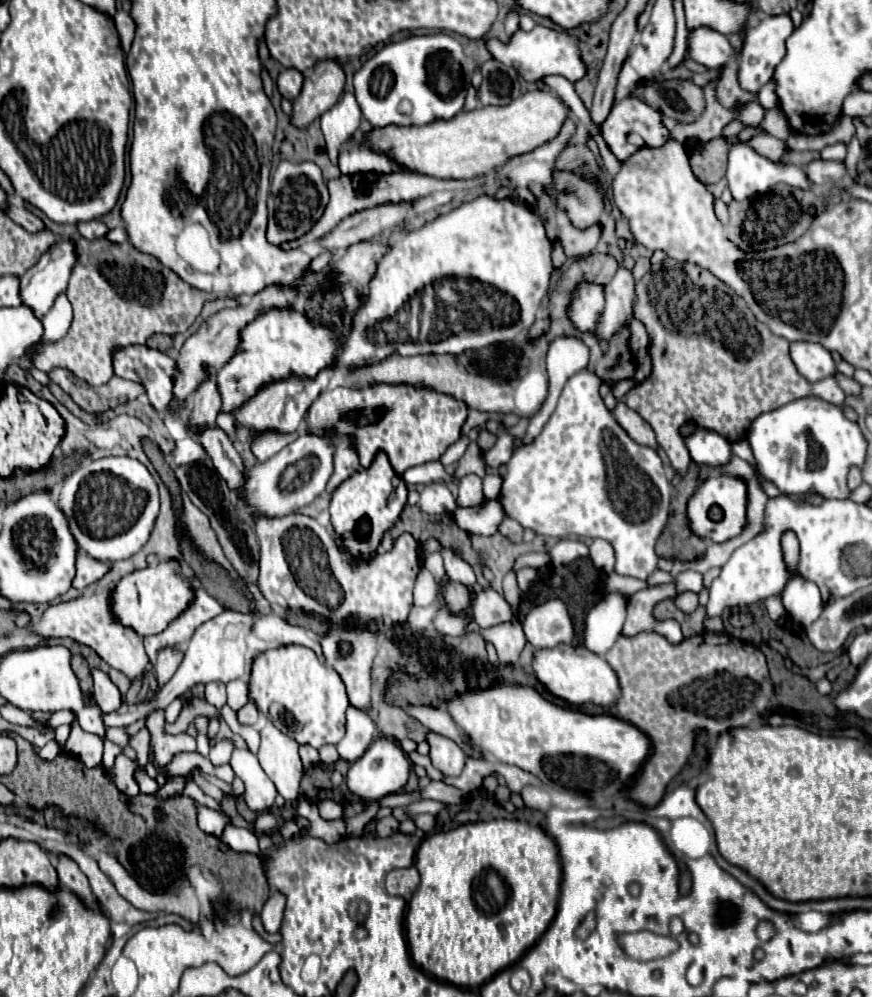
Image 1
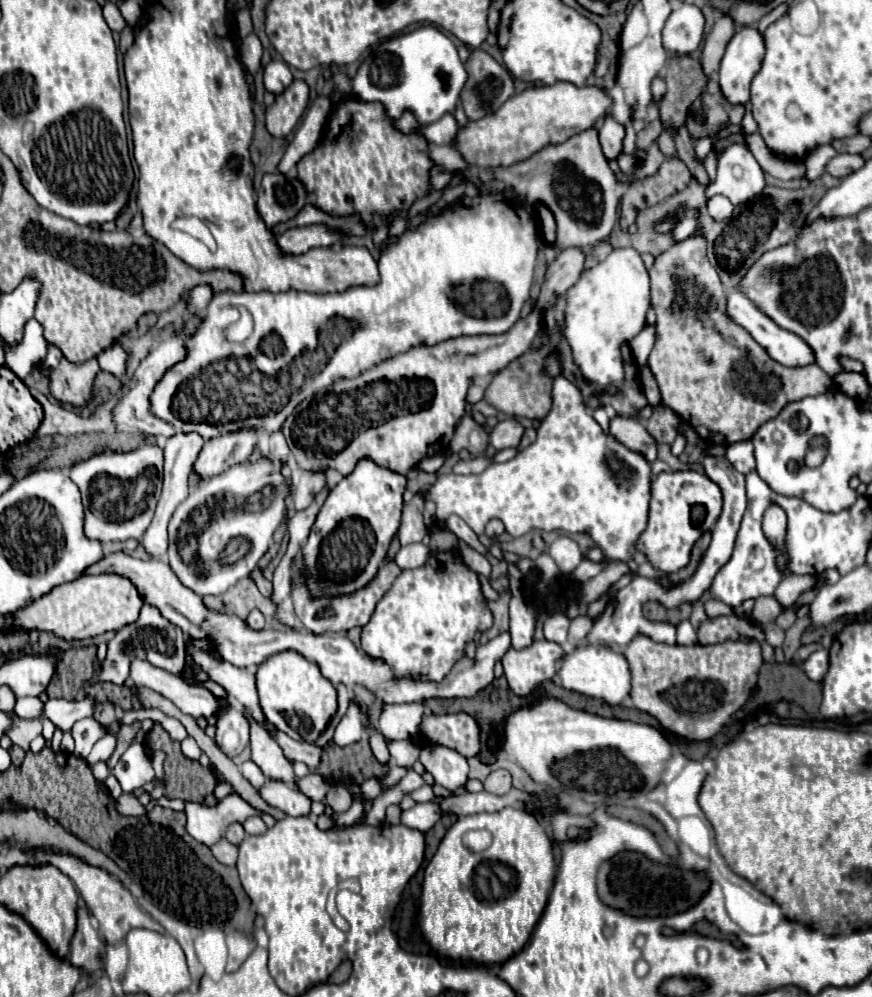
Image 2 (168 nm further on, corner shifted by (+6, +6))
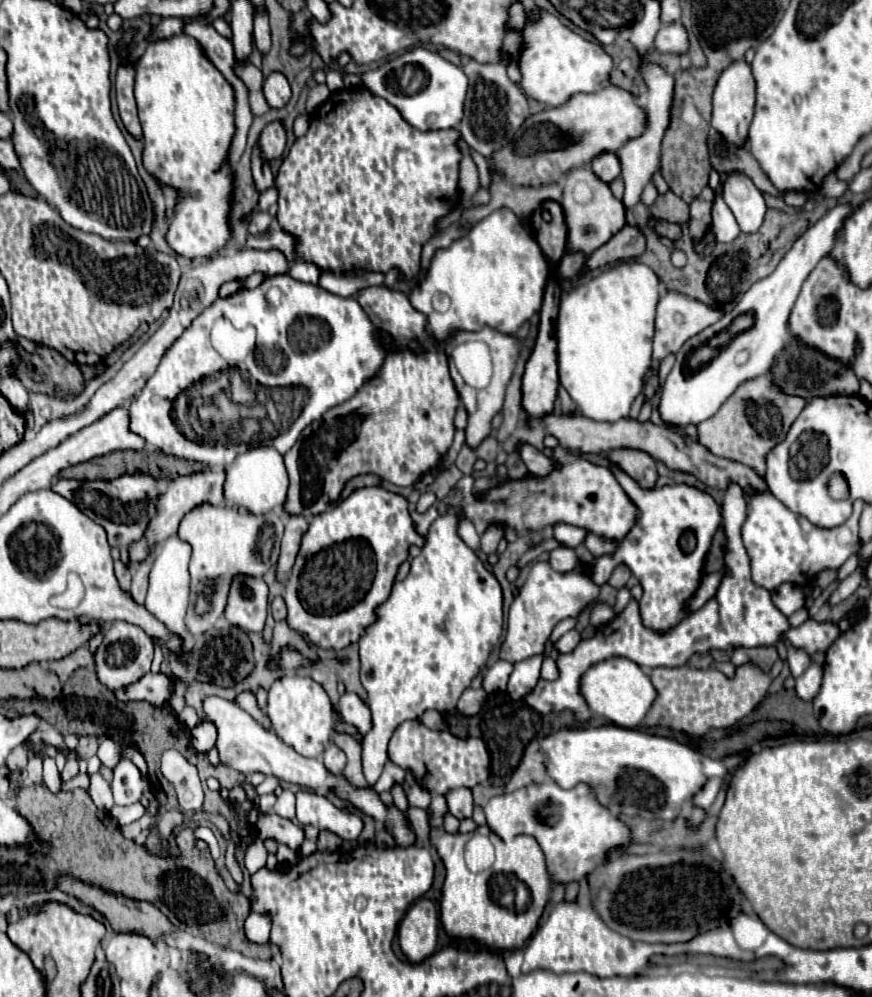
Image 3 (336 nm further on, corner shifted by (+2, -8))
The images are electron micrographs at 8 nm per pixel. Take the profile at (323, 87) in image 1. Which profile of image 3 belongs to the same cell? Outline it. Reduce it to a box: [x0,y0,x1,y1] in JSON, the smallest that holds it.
[258,122,286,160]

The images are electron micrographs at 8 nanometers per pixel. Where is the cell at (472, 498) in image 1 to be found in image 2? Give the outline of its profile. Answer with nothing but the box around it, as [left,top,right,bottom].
[430,376,652,582]

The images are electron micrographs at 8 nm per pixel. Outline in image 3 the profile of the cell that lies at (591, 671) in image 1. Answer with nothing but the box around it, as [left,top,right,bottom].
[582,658,658,728]

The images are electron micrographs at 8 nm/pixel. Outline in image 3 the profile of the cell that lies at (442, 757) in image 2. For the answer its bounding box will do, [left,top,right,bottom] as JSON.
[446,790,472,820]

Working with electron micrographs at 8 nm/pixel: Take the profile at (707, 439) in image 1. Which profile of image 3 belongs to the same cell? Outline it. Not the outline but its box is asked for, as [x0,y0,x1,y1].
[524,486,840,722]

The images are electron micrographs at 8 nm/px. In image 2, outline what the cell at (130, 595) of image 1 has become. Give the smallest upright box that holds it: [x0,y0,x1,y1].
[14,574,144,640]

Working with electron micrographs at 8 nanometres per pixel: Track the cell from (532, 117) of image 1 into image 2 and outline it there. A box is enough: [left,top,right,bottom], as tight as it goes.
[450,84,610,168]

